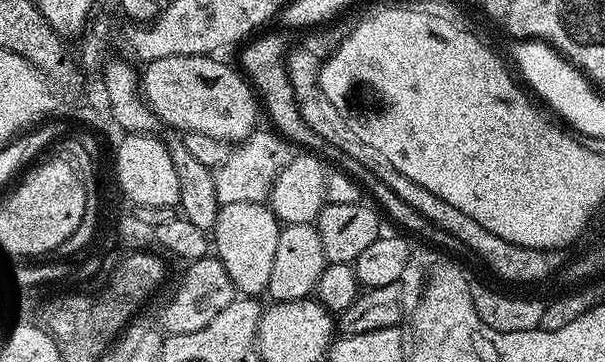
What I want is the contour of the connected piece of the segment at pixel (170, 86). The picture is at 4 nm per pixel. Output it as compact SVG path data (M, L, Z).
M194 54L193 56L169 56L146 63L141 70L143 101L150 106L156 119L167 126L176 126L179 132L191 131L215 137L226 144L239 144L256 129L255 106L257 95L251 83L238 69L218 62L218 57Z

